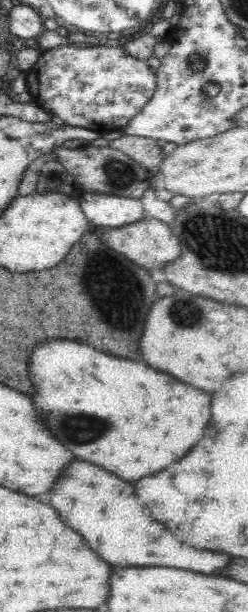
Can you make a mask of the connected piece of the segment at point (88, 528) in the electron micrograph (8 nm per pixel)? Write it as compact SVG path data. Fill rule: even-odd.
M73 461L59 476L57 485L47 497L51 505L65 519L69 527L73 527L89 547L107 563L119 567L175 567L189 569L205 575L224 575L231 561L229 555L211 553L203 549L193 549L181 543L165 525L143 515L133 499L133 485L123 481L109 471L91 465L87 461Z

